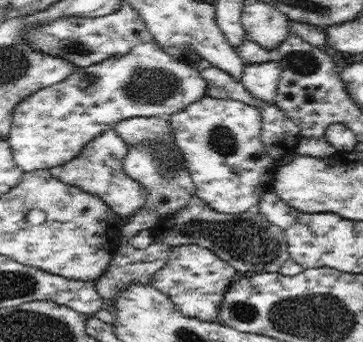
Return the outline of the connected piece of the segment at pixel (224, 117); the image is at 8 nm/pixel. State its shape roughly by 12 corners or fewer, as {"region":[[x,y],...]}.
{"region":[[206,95],[168,117],[195,194],[248,211],[277,165],[252,105]]}

